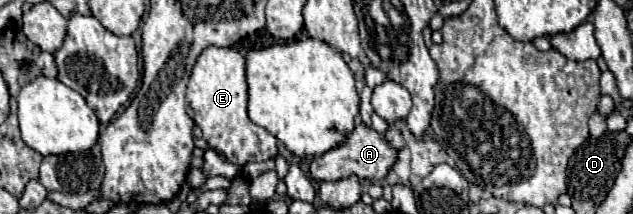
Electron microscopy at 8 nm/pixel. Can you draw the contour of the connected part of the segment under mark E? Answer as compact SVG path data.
M208 47L198 57L188 89L186 101L192 109L192 119L202 129L202 139L226 157L228 163L244 167L250 161L266 161L276 157L276 137L248 119L248 85L246 85L246 59L236 49Z

